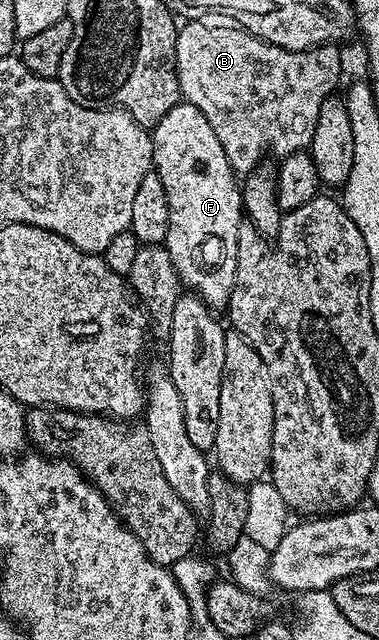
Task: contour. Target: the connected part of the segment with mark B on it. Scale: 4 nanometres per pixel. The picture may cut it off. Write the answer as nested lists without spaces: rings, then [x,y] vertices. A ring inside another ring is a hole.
[[[192,19],[179,27],[177,37],[175,68],[179,94],[186,102],[197,105],[201,113],[205,113],[236,176],[246,177],[264,157],[282,157],[310,148],[313,129],[317,129],[317,113],[321,113],[324,101],[332,98],[334,91],[331,90],[338,85],[339,74],[343,71],[339,50],[338,46],[324,45],[311,47],[308,51],[290,51],[256,39],[238,25]]]

